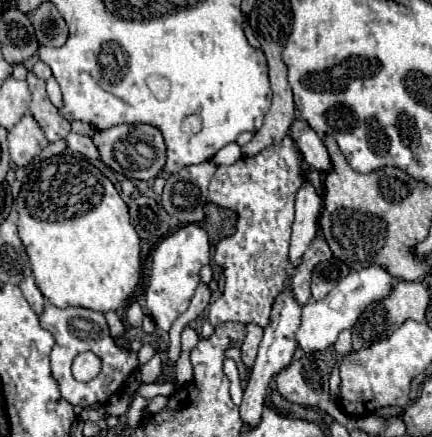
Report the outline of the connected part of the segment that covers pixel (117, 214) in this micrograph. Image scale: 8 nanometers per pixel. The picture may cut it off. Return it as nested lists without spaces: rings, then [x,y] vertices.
[[[57,154],[41,160],[33,166],[25,184],[21,186],[21,192],[17,196],[17,212],[19,238],[23,240],[23,246],[29,254],[35,284],[43,292],[47,302],[57,308],[79,306],[97,312],[109,312],[123,306],[123,302],[139,282],[141,248],[139,236],[129,222],[127,204],[121,200],[111,180],[101,174],[101,170],[97,170],[91,162],[69,154]]]

